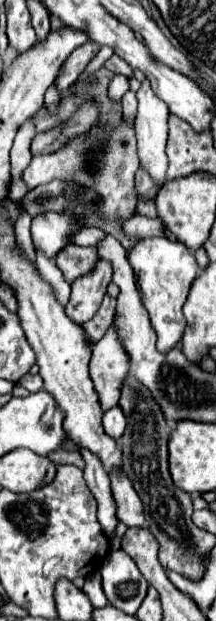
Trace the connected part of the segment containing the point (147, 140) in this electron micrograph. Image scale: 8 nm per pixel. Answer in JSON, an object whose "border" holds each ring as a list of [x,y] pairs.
{"border":[[[142,81],[138,95],[138,113],[134,121],[136,141],[138,141],[138,157],[148,175],[154,179],[158,187],[166,183],[166,137],[168,137],[168,107],[166,103],[152,91],[148,81]]]}

